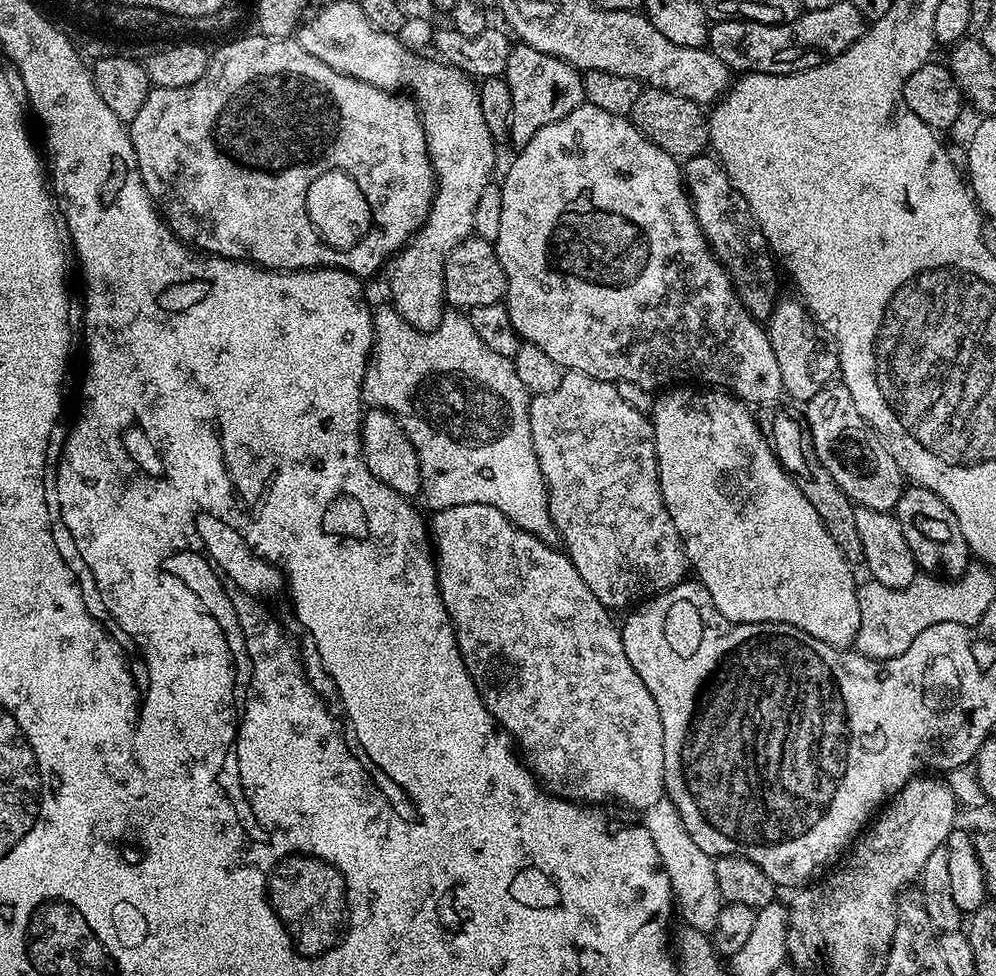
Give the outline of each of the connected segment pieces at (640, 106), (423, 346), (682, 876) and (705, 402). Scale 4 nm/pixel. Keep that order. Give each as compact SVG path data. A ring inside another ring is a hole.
M645 87L640 91L638 98L634 98L630 119L647 140L681 162L689 160L691 156L701 155L709 147L708 116L705 109L690 98L682 98L665 88Z
M391 306L376 308L372 313L372 354L368 357L368 368L364 371L364 381L360 387L360 394L365 405L373 408L382 408L391 412L393 416L402 418L402 427L411 441L417 441L416 457L420 463L420 486L422 496L428 499L429 509L439 510L442 508L453 508L463 504L489 504L502 512L519 527L523 532L529 532L531 536L539 537L548 542L554 536L552 526L552 515L548 512L548 485L544 483L544 475L538 466L538 458L534 454L534 442L530 434L530 418L528 409L530 407L530 393L526 386L522 386L522 378L518 378L516 365L509 357L502 354L494 354L486 342L478 338L474 326L468 320L467 315L460 310L448 310L444 313L443 320L438 327L431 330L421 330L407 324L396 309Z
M665 798L654 802L643 813L644 824L648 827L647 839L654 842L662 872L672 883L672 894L678 905L678 912L684 915L684 924L698 931L711 933L717 927L722 897L716 881L716 865L713 857L707 856L690 838L684 829L682 818L671 800Z
M676 386L656 396L656 405L651 410L650 419L656 439L660 489L666 510L678 530L680 541L684 544L684 552L688 556L691 571L693 573L696 571L695 579L704 585L716 609L727 620L735 624L763 624L765 622L789 624L792 628L802 630L822 642L831 644L833 648L847 649L847 644L849 646L855 641L859 630L859 600L856 597L858 580L852 577L853 565L845 560L834 538L830 538L826 526L822 526L822 518L818 518L818 510L814 510L814 506L806 502L806 494L798 490L792 477L785 472L780 461L776 459L771 443L766 439L761 425L760 428L756 425L752 412L753 409L743 400L736 399L735 396L724 390L697 390L692 386Z

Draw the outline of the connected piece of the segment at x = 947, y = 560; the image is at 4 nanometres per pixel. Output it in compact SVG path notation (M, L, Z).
M919 486L905 487L901 491L898 502L896 503L894 515L898 526L902 526L902 534L910 546L912 557L915 558L917 565L924 566L926 564L930 567L927 569L933 570L938 574L943 574L948 578L964 570L970 554L968 543L962 534L962 530L958 526L958 522L954 518L954 510L950 510L948 503L938 494L934 494L934 490Z

